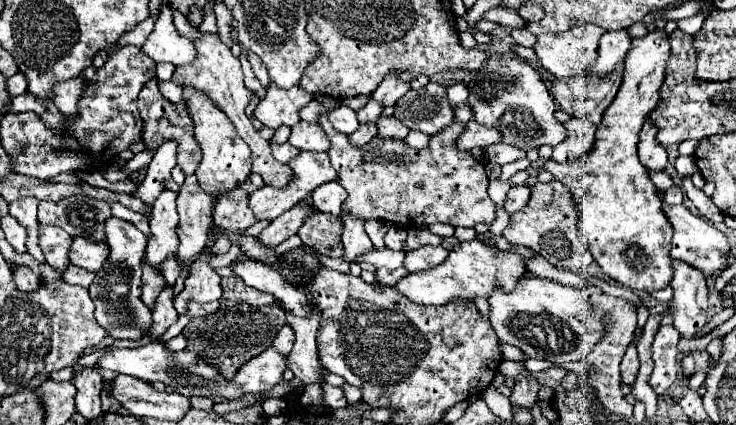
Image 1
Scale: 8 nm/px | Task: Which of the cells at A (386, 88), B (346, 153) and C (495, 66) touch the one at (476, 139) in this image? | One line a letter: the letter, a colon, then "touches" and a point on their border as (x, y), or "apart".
A: apart
B: touches (460, 136)
C: touches (491, 126)

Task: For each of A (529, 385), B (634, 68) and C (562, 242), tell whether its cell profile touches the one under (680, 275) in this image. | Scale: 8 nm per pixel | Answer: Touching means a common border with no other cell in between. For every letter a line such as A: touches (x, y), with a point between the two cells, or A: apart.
A: apart
B: touches (672, 271)
C: apart

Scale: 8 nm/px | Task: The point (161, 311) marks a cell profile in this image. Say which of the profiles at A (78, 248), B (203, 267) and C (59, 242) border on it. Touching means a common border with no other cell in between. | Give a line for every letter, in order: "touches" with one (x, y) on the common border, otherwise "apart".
A: apart
B: touches (175, 307)
C: apart

